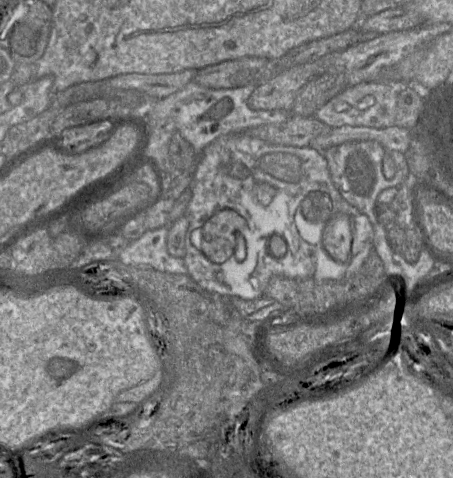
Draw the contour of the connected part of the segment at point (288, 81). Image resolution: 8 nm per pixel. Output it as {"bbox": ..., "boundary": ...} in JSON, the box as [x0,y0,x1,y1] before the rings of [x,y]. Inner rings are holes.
{"bbox":[248,58,325,111],"boundary":[[[319,58],[293,66],[257,85],[248,100],[253,110],[290,111],[297,94],[311,80],[325,73],[325,61]]]}

